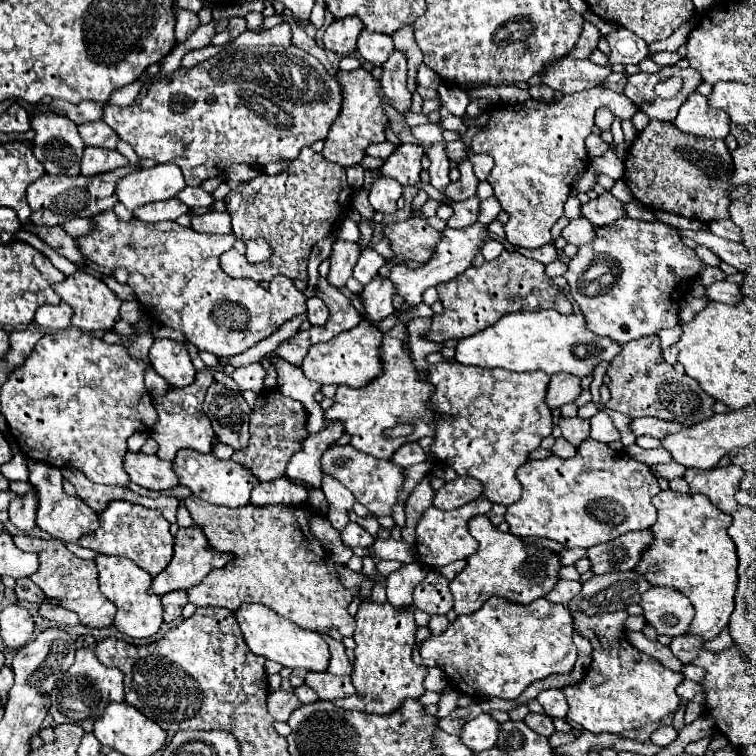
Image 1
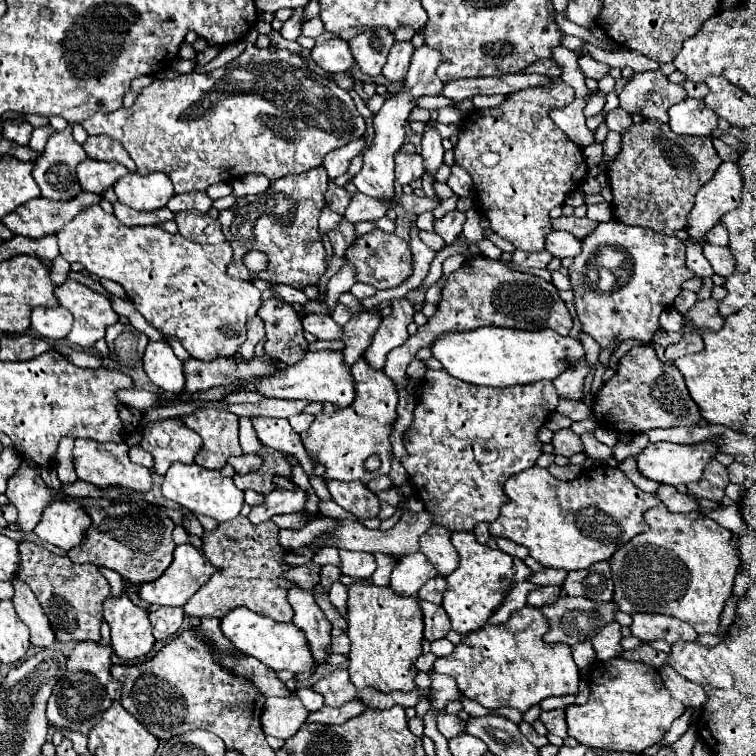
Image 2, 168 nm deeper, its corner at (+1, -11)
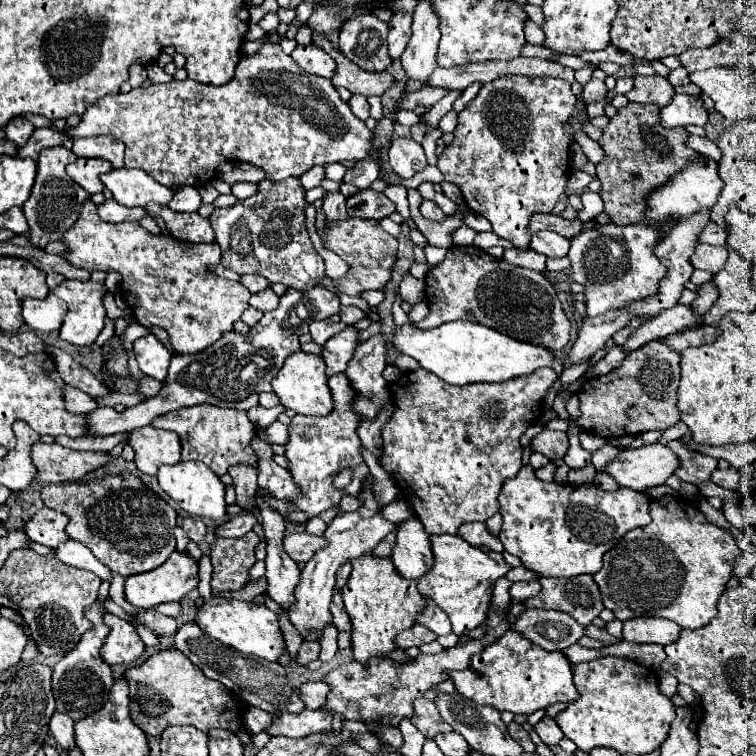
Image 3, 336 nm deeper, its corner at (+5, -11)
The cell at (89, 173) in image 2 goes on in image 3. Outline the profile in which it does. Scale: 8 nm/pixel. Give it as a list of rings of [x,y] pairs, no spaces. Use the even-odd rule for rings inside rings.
[[[76,159],[66,167],[66,173],[72,177],[74,183],[78,183],[82,189],[92,193],[102,193],[104,183],[100,183],[100,175],[108,173],[112,165],[106,159]]]

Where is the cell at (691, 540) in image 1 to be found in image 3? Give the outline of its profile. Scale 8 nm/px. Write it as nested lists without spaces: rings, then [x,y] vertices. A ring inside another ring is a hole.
[[[676,499],[666,505],[658,501],[650,501],[650,517],[652,517],[650,525],[628,531],[622,537],[622,545],[612,547],[604,555],[604,565],[594,575],[604,607],[610,609],[620,621],[652,615],[652,617],[670,619],[686,629],[698,629],[708,625],[718,613],[716,611],[718,597],[724,593],[736,557],[740,555],[740,547],[734,535],[728,529],[720,529],[712,525],[704,517],[704,513],[686,499]]]

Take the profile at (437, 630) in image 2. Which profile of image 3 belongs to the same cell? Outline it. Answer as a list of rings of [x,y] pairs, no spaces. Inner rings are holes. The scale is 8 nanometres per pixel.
[[[416,625],[416,627],[412,627],[412,629],[406,629],[406,631],[402,633],[402,637],[396,637],[396,643],[398,643],[398,647],[400,647],[402,651],[406,651],[408,647],[420,647],[420,645],[430,643],[430,641],[434,641],[434,639],[436,639],[436,635],[432,635],[432,631],[428,631],[426,627]]]

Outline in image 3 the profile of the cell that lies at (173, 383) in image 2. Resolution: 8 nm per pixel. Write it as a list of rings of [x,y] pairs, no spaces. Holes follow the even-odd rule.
[[[146,335],[134,341],[134,355],[136,361],[142,369],[142,373],[158,379],[158,381],[166,381],[168,377],[168,363],[170,363],[170,351],[154,337],[154,335]]]

